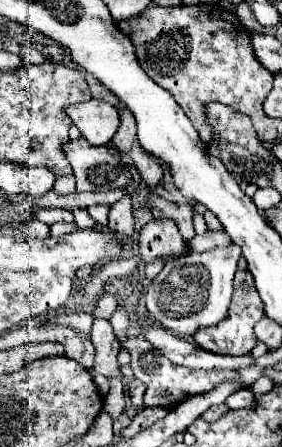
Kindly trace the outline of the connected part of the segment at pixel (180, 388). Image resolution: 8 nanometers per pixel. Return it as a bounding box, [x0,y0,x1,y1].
[126,336,238,408]

